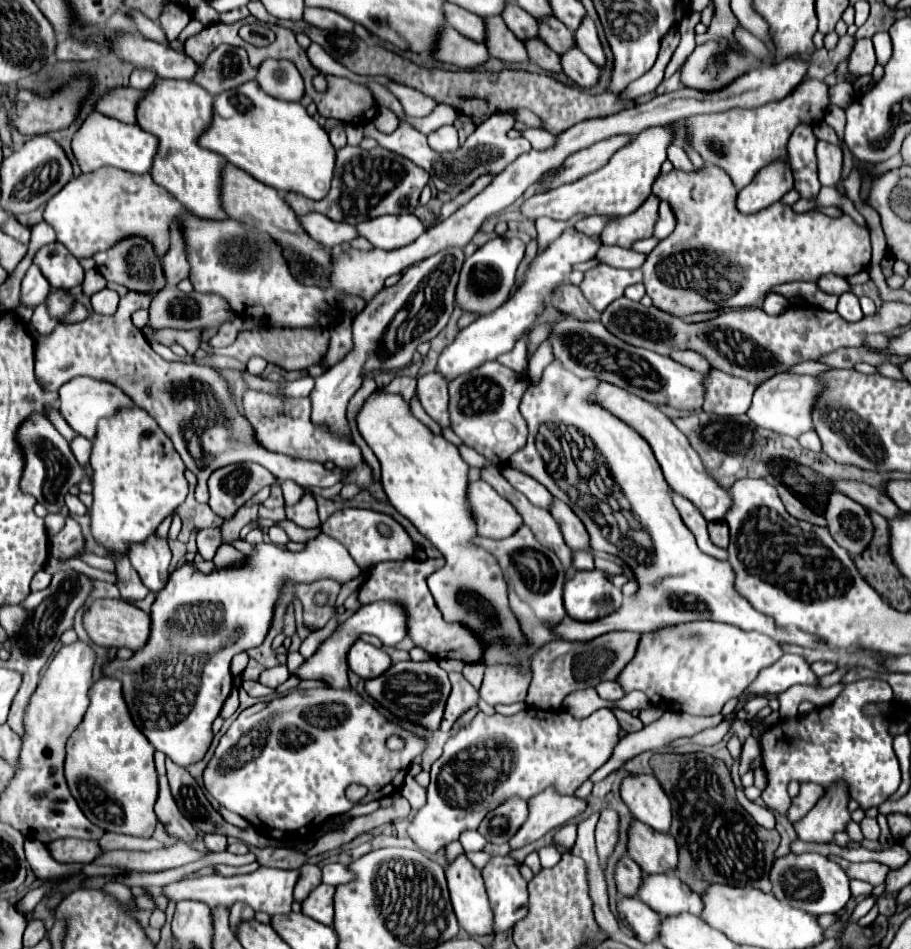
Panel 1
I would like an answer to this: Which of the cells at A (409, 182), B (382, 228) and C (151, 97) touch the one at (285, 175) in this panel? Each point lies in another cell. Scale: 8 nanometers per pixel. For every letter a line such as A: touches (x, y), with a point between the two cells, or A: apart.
A: touches (328, 190)
B: apart
C: touches (204, 130)

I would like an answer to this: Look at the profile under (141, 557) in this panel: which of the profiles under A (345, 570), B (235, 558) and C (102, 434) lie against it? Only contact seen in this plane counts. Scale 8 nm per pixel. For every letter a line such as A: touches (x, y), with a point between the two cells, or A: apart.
A: touches (164, 584)
B: apart
C: touches (140, 542)

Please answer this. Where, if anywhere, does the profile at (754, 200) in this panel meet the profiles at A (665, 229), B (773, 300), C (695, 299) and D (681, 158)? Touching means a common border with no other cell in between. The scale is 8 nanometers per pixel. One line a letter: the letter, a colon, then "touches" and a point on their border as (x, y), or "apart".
A: apart
B: apart
C: touches (751, 213)
D: apart

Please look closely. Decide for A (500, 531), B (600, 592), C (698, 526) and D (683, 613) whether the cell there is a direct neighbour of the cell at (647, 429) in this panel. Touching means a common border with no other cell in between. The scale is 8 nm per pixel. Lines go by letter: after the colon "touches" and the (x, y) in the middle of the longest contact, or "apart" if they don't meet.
A: apart
B: apart
C: touches (693, 504)
D: touches (633, 430)

